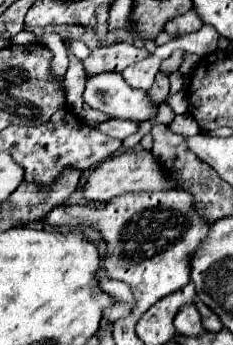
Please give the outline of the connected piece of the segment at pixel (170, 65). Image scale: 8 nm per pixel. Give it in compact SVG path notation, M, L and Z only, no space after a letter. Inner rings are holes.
M175 51L169 59L165 59L165 61L161 63L161 71L167 73L167 75L173 73L173 71L177 71L177 69L181 67L183 59L185 59L185 51Z

